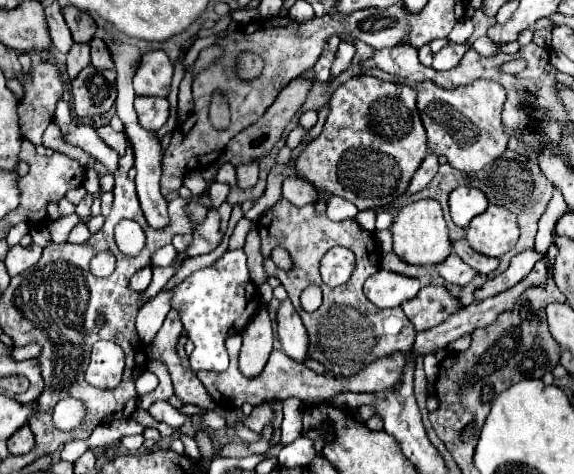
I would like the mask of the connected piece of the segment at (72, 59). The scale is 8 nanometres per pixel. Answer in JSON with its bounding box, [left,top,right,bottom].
[67,45,89,79]

